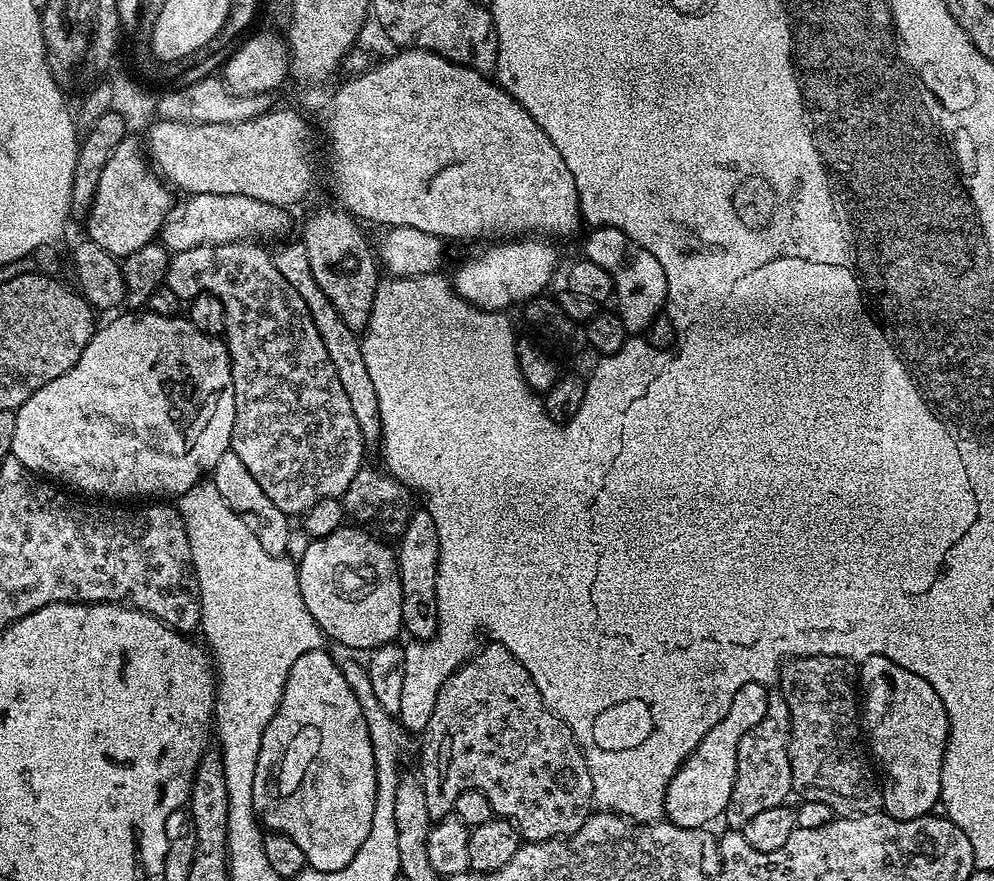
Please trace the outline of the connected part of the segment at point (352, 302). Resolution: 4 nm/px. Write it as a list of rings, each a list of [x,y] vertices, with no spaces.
[[[343,207],[320,208],[304,224],[302,242],[310,258],[310,271],[318,281],[318,286],[334,302],[334,310],[342,314],[346,326],[363,330],[368,327],[368,319],[374,306],[378,279],[378,260],[374,248],[368,245],[364,232],[359,228],[357,217]]]

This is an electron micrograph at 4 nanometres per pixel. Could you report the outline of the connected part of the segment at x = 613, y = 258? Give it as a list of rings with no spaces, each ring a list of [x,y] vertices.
[[[596,226],[584,240],[583,259],[597,263],[610,274],[615,288],[614,302],[620,305],[618,315],[629,333],[647,333],[652,319],[665,311],[668,303],[668,279],[660,260],[634,243],[622,230]]]

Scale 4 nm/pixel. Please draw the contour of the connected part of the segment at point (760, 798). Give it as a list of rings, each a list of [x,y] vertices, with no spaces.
[[[769,691],[766,718],[762,718],[762,722],[758,722],[754,730],[742,734],[742,742],[738,742],[736,781],[722,817],[723,823],[728,823],[729,829],[743,830],[750,818],[755,818],[762,810],[770,810],[785,803],[789,799],[787,796],[793,795],[788,753],[788,736],[791,732],[790,710],[786,706],[783,691]]]

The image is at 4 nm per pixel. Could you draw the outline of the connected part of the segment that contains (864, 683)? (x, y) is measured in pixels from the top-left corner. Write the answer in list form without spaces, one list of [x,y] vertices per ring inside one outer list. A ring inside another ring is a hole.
[[[885,656],[866,658],[858,668],[858,684],[862,689],[862,732],[869,741],[870,752],[878,761],[879,767],[889,780],[883,781],[884,806],[883,811],[895,820],[909,820],[919,816],[927,816],[932,807],[940,804],[940,783],[942,782],[942,762],[944,751],[948,745],[948,715],[942,698],[934,690],[926,678],[898,666]]]

